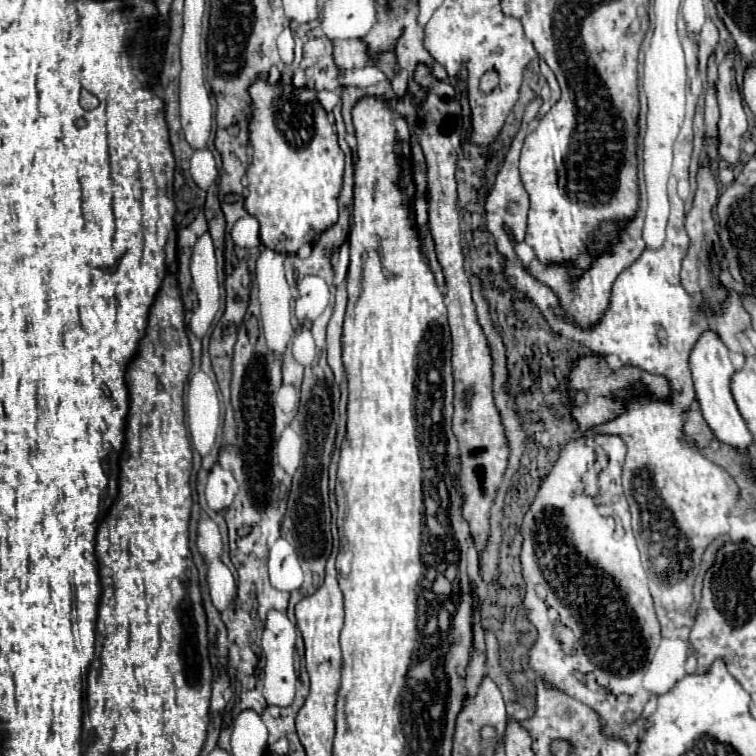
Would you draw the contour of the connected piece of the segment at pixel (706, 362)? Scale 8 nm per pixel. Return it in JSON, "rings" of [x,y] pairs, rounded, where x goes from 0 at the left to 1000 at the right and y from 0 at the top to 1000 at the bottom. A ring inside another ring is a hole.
{"rings":[[[933,438],[925,446],[925,451],[917,456],[914,470],[911,470],[911,488],[917,496],[919,520],[922,520],[922,530],[925,530],[930,554],[940,565],[943,575],[954,586],[964,586],[964,589],[975,591],[978,597],[988,597],[991,586],[996,586],[996,575],[991,573],[991,567],[972,536],[972,528],[964,517],[964,499],[970,496],[972,485],[967,483],[964,462],[959,459],[959,454],[954,451],[954,446],[946,438]]]}

